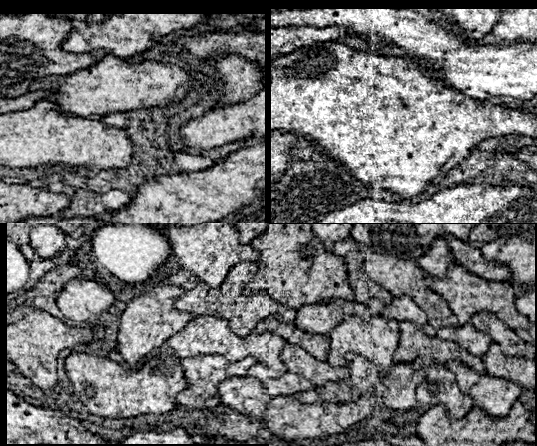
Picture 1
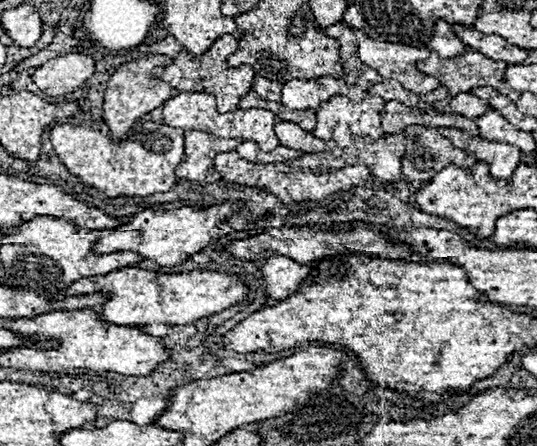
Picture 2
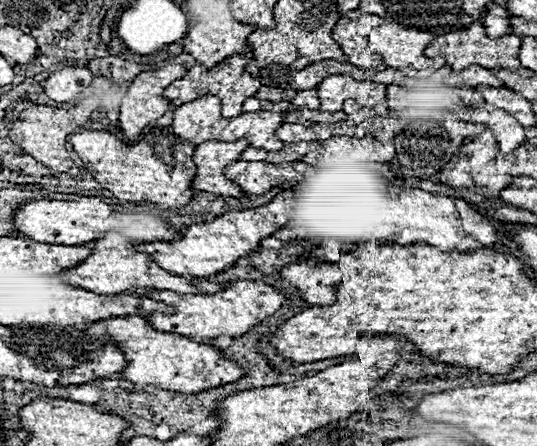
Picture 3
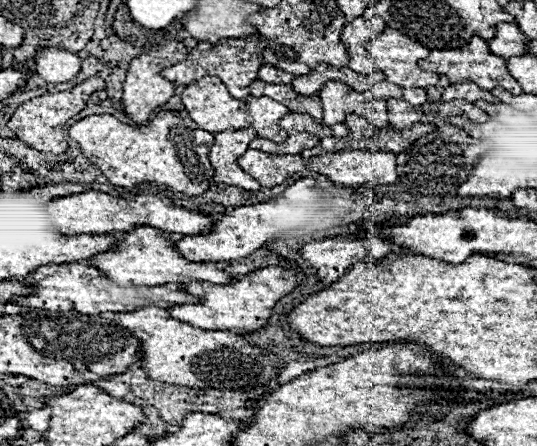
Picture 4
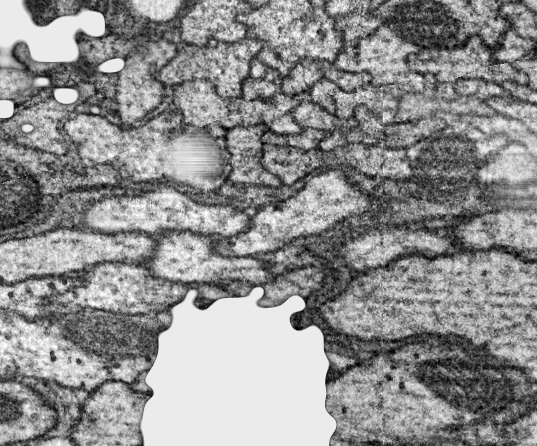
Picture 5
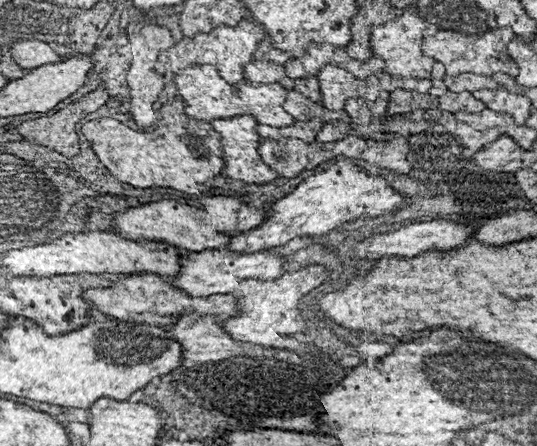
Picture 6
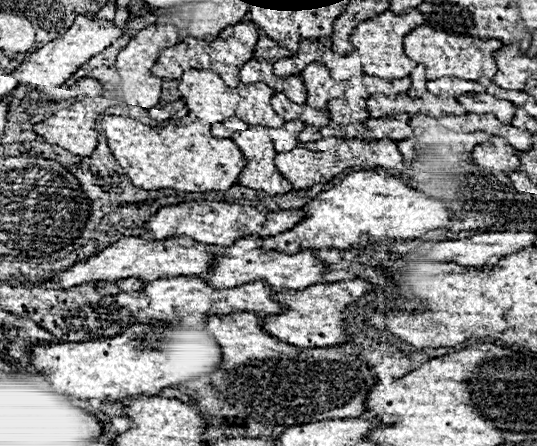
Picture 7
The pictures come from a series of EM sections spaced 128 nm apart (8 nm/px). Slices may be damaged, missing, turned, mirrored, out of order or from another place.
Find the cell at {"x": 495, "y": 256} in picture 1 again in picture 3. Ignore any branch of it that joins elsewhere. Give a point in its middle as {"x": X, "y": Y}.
{"x": 530, "y": 0}

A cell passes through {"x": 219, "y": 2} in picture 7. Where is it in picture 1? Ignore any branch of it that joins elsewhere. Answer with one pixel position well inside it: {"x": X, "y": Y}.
{"x": 212, "y": 250}

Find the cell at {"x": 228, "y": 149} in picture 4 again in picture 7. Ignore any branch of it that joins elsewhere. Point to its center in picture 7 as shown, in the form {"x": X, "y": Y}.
{"x": 256, "y": 142}

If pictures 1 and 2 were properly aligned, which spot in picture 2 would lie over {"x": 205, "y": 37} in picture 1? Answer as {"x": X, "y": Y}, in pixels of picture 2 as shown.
{"x": 223, "y": 247}

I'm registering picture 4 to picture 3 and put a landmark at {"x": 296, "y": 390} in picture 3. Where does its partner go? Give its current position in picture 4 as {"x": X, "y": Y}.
{"x": 299, "y": 379}

